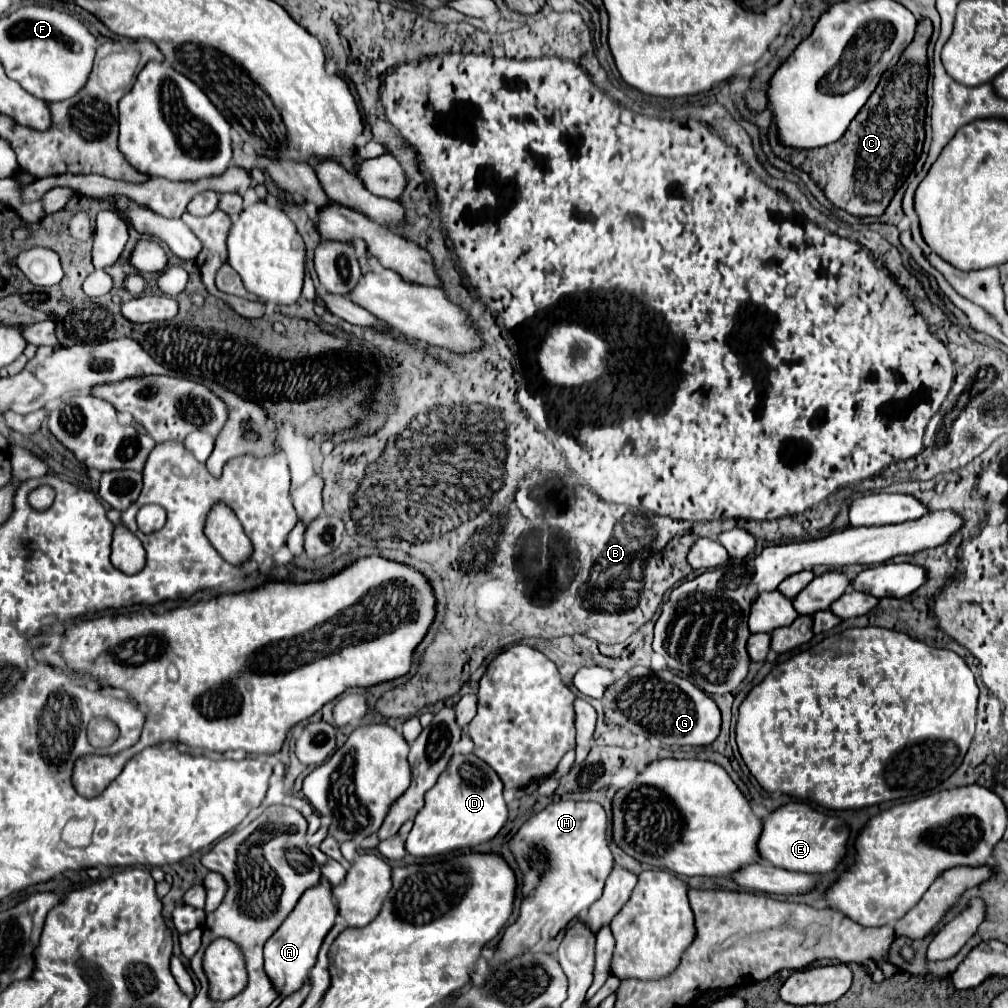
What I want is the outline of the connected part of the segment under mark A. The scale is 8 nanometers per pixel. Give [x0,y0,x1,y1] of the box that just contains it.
[264,880,338,998]

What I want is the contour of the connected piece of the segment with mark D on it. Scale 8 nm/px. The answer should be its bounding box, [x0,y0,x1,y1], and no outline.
[406,754,508,858]

